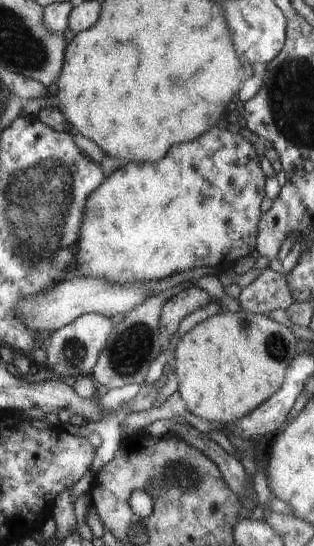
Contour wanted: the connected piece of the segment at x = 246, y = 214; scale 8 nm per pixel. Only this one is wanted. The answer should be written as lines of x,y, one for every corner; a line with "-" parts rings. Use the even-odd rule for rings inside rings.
218,128
208,130
208,134
202,134
194,142
170,146
160,162
132,162
118,168
88,198
75,260
76,276
131,285
156,282
201,266
217,267
224,260
236,262
257,246
264,180
266,174
248,139
240,133

